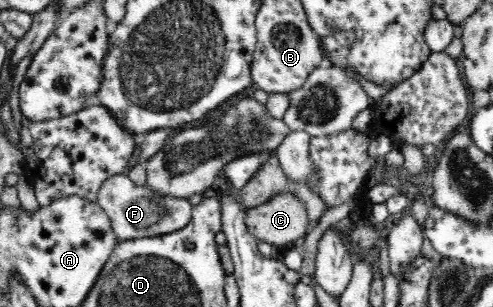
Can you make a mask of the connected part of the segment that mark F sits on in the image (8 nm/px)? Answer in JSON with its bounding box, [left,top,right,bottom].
[96,175,193,241]

